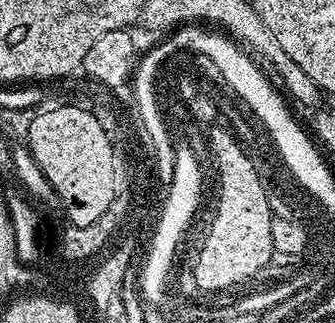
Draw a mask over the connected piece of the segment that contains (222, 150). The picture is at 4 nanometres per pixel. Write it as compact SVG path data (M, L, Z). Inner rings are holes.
M215 126L211 130L211 154L215 157L215 170L219 173L219 186L217 192L224 199L224 207L220 209L219 217L214 217L206 227L209 237L201 249L194 276L203 286L214 287L218 292L225 292L230 286L239 286L242 282L252 281L256 274L261 272L259 266L266 262L270 234L268 234L268 221L273 216L267 199L268 187L263 187L263 178L255 167L255 162L243 151L243 146L227 130Z

